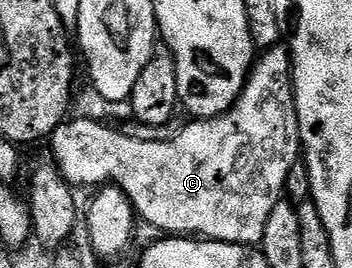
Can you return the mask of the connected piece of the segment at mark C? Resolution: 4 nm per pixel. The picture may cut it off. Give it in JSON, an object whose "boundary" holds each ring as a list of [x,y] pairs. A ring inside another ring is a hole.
{"boundary":[[[286,46],[268,47],[258,56],[257,62],[252,66],[251,73],[247,77],[247,83],[243,86],[243,92],[239,100],[228,109],[227,114],[218,115],[212,119],[195,119],[191,124],[187,123],[179,128],[173,138],[165,143],[161,141],[139,141],[134,137],[125,137],[122,130],[113,128],[106,122],[99,122],[90,118],[68,118],[51,134],[49,146],[55,156],[54,162],[63,173],[64,179],[72,185],[80,183],[83,187],[94,188],[110,181],[114,186],[121,187],[131,201],[132,208],[140,220],[152,223],[160,227],[163,233],[190,233],[195,237],[202,237],[207,241],[216,243],[245,243],[248,245],[262,244],[265,233],[265,221],[269,221],[269,213],[273,213],[273,205],[281,202],[285,195],[287,174],[294,163],[300,162],[301,144],[299,141],[299,122],[297,121],[297,105],[295,104],[295,76],[291,52]]]}

